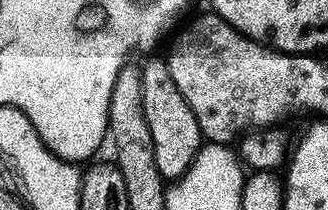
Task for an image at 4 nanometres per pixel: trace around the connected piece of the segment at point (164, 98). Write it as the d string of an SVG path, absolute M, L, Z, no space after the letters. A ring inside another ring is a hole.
M150 58L142 66L144 88L144 116L148 120L148 132L152 132L152 144L156 152L156 164L163 179L178 180L189 169L204 145L200 124L192 116L192 108L176 88L167 63L162 58Z

